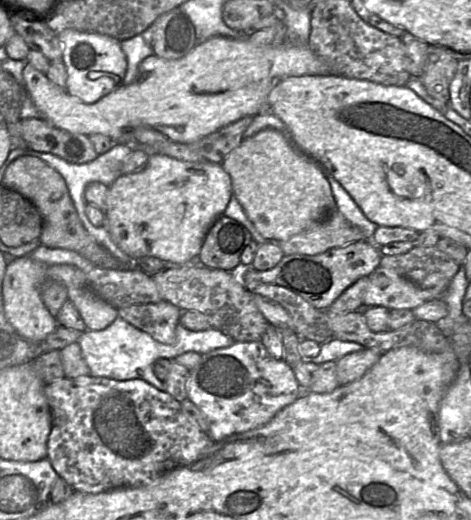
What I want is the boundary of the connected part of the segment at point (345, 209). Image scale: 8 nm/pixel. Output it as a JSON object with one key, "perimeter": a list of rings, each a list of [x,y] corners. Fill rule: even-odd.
{"perimeter":[[[325,172],[325,175],[330,183],[335,198],[336,209],[342,213],[348,222],[362,230],[366,240],[370,240],[378,226],[365,216],[350,194],[333,176],[328,172]]]}

